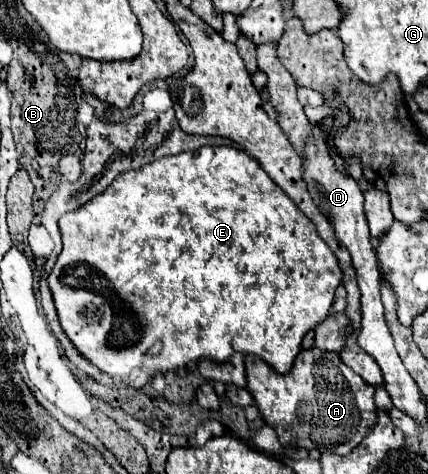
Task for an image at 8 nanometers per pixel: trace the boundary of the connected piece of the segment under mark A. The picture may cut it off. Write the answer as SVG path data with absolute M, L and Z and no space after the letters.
M302 349L292 365L292 369L282 375L274 371L266 361L254 355L246 355L246 387L250 395L256 401L256 407L260 409L262 419L278 433L278 439L282 445L294 445L304 447L308 451L320 451L320 453L338 453L348 455L376 425L376 405L372 401L374 387L364 383L348 365L340 361L340 355L322 351L322 349Z

